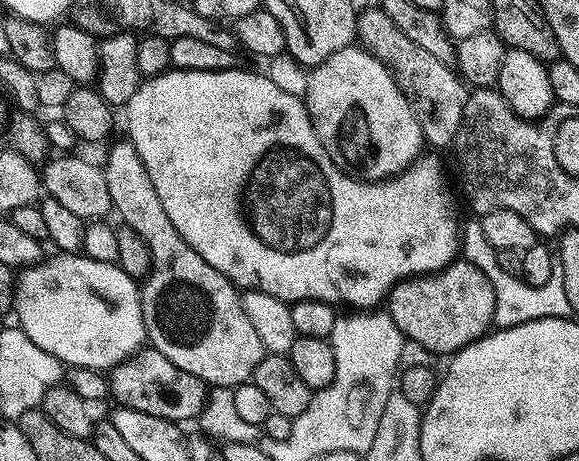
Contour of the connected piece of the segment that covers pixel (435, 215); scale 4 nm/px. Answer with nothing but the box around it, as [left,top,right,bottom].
[124,68,460,308]

